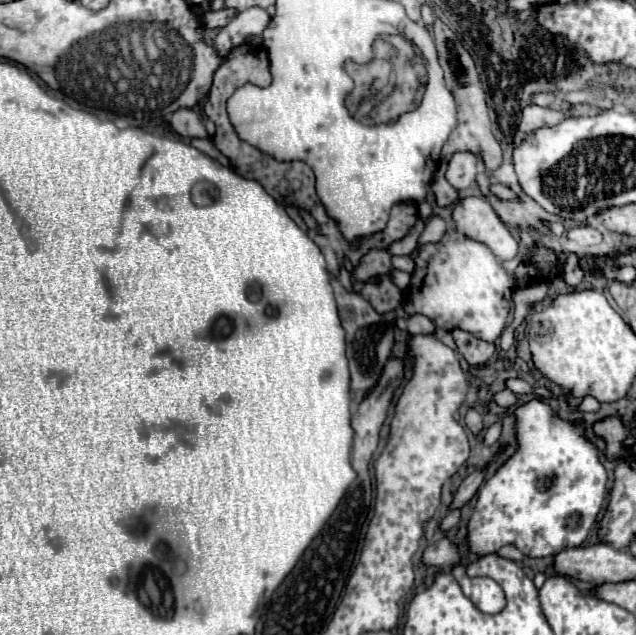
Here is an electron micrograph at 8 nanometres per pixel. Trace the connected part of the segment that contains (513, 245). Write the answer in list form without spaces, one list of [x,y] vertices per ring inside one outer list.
[[[466,197],[458,201],[452,217],[460,233],[488,245],[498,259],[508,261],[516,257],[518,241],[512,237],[512,233],[506,229],[504,221],[496,215],[494,209],[490,215],[490,203],[484,197]]]

